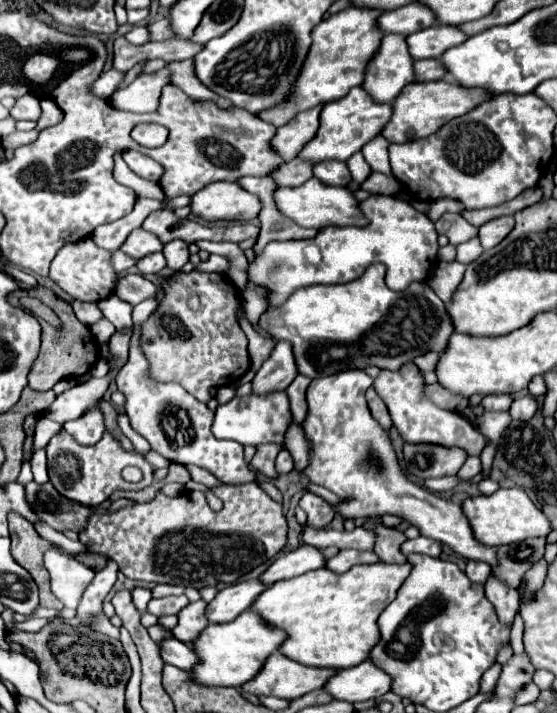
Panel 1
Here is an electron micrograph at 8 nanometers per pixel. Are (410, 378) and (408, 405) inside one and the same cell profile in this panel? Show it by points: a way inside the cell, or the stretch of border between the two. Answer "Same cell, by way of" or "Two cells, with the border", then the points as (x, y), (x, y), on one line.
Same cell, by way of (412, 393)

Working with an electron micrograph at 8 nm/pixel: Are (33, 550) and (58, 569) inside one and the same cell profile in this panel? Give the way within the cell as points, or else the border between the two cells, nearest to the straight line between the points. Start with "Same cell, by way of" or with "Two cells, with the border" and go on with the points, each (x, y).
Two cells, with the border (52, 545), (52, 548), (48, 549), (48, 552), (44, 555), (44, 565), (49, 571), (51, 592), (64, 604), (64, 607)

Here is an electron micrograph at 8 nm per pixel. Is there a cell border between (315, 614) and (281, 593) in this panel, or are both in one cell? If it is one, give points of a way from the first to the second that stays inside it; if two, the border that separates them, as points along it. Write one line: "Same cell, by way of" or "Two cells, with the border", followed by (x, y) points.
Same cell, by way of (297, 609)

